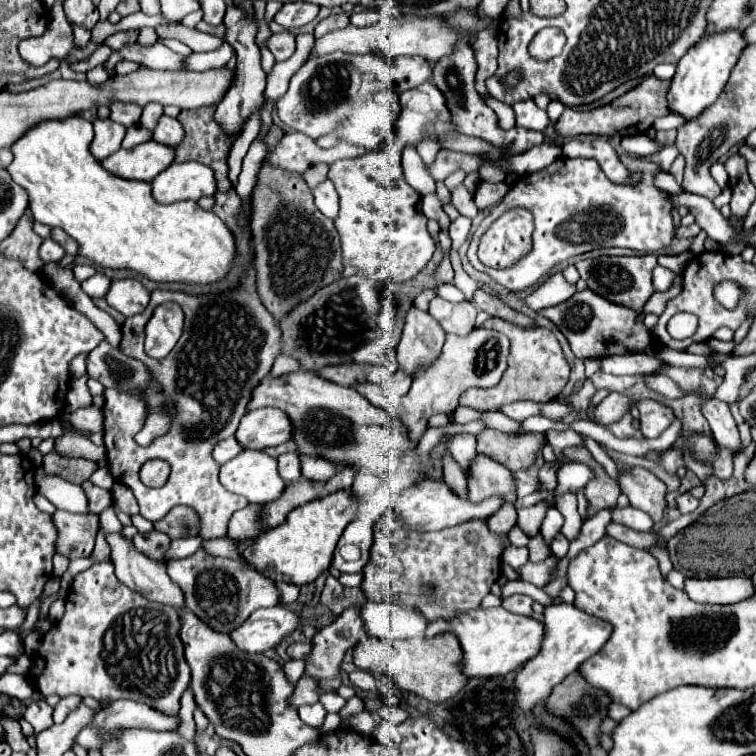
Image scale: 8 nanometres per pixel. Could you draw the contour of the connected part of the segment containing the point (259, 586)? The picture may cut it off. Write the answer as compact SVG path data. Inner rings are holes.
M198 551L186 559L170 561L168 575L182 589L186 609L190 609L200 621L220 633L234 631L248 619L252 611L260 607L274 607L280 601L280 593L274 583L254 567L234 559L214 557L206 551Z

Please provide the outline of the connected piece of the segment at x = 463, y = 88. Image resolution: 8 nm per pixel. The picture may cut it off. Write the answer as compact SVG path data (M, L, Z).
M462 33L462 41L458 43L454 55L442 57L434 65L434 71L432 71L432 81L446 95L448 109L452 111L452 121L454 121L456 129L460 129L460 133L480 137L480 139L484 139L484 141L488 141L492 145L508 145L510 147L508 155L524 153L530 147L534 147L534 145L544 141L542 133L536 133L536 131L530 131L530 129L522 129L522 127L512 127L510 131L502 131L498 127L496 113L484 103L484 99L478 95L478 91L474 87L474 75L476 75L476 59L474 59L474 53L470 49L470 43L468 43L466 35Z

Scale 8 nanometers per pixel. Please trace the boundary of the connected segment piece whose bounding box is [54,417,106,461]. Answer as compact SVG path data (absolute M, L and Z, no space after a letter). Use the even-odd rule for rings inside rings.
M58 417L60 423L64 425L64 435L56 437L56 453L62 453L64 457L76 457L76 459L90 459L90 461L104 461L106 459L106 449L96 447L90 439L74 433L74 427L68 419Z

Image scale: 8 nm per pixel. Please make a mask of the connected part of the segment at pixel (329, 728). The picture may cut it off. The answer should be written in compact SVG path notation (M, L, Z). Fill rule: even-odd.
M328 713L326 715L326 719L324 719L324 723L320 725L320 735L324 735L324 733L332 733L336 727L340 725L340 717L338 717L338 713Z

